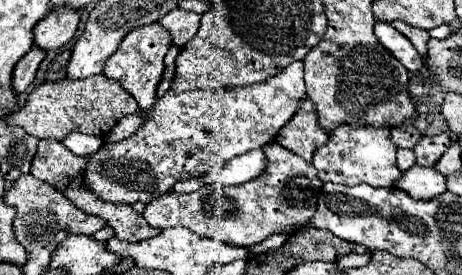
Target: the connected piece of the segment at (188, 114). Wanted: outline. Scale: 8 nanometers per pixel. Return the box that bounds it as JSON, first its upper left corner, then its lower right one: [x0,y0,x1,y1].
[83,62,305,204]

